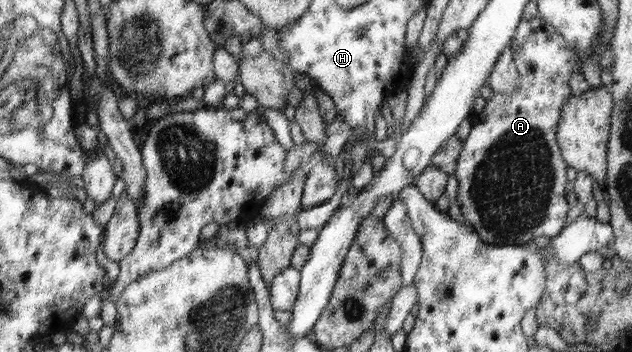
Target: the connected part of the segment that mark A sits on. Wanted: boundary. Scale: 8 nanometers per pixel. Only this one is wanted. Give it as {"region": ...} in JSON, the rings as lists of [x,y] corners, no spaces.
{"region":[[[540,16],[524,19],[520,22],[510,48],[512,49],[513,59],[519,72],[519,85],[511,94],[494,92],[492,98],[486,103],[484,109],[482,109],[482,112],[471,116],[471,121],[473,122],[472,129],[466,137],[466,140],[464,140],[465,145],[462,147],[460,160],[457,161],[455,173],[458,181],[456,198],[466,222],[485,239],[486,243],[493,243],[496,246],[524,246],[528,244],[530,240],[538,236],[558,236],[561,230],[565,228],[566,212],[571,208],[571,206],[568,206],[568,202],[566,202],[566,184],[568,184],[568,180],[566,180],[566,170],[568,170],[569,163],[565,161],[565,157],[561,154],[561,148],[558,146],[557,127],[558,123],[560,123],[562,107],[571,96],[570,88],[568,88],[570,74],[572,74],[572,70],[581,66],[579,58],[576,58],[577,51],[574,50],[574,47],[569,42],[566,42],[565,37],[555,26],[552,26]]]}

